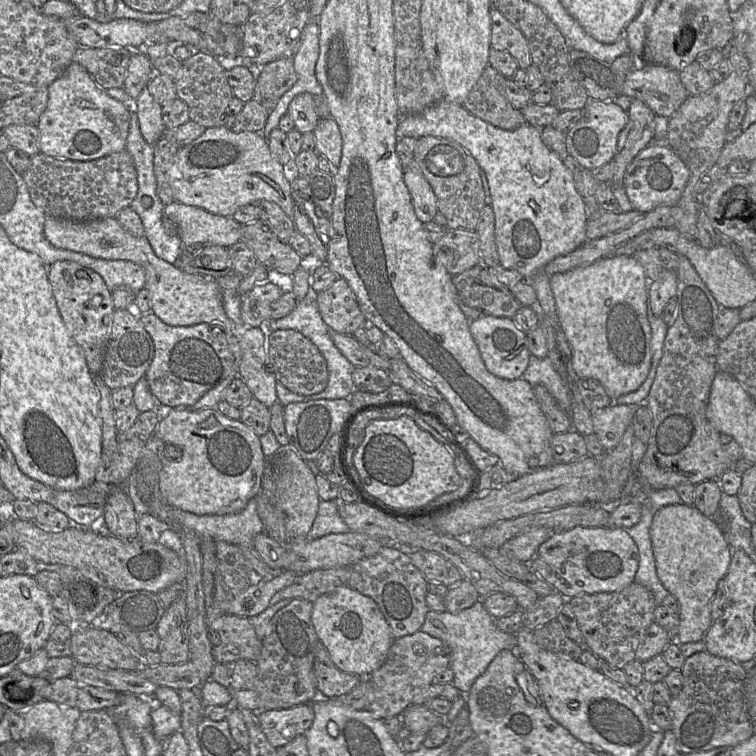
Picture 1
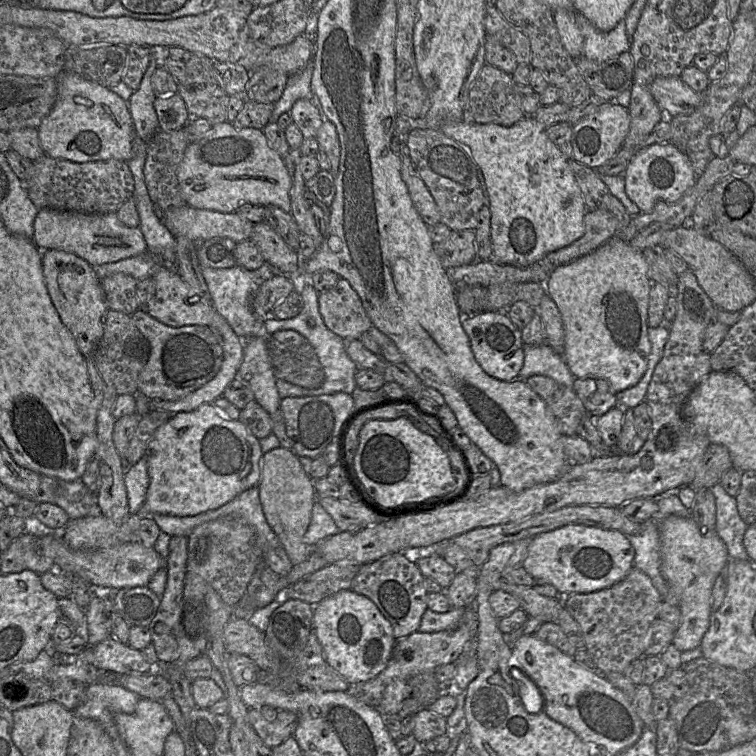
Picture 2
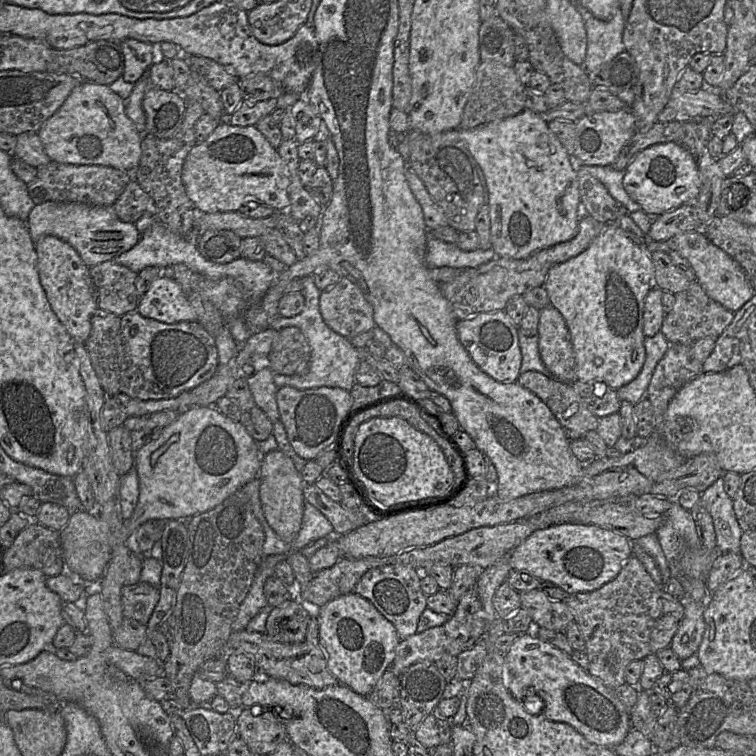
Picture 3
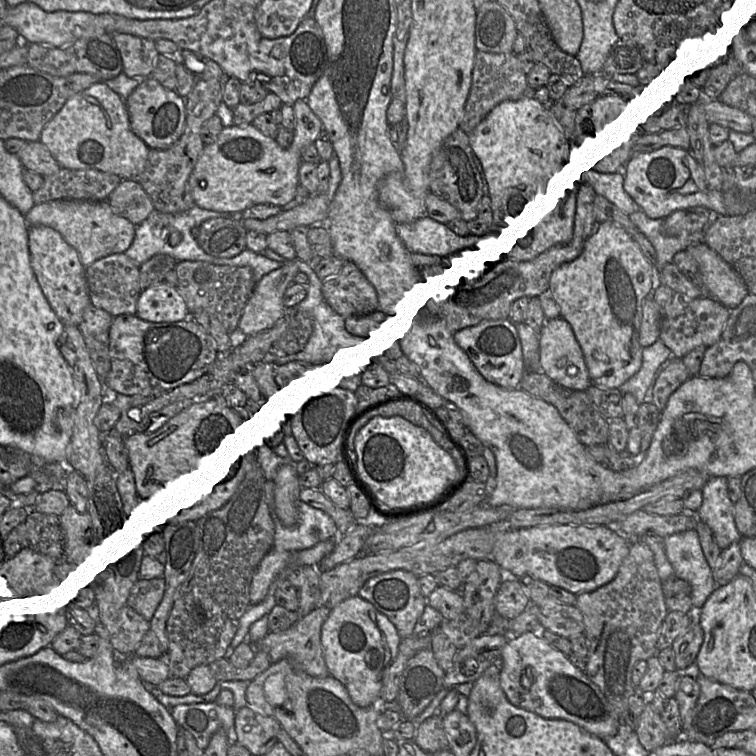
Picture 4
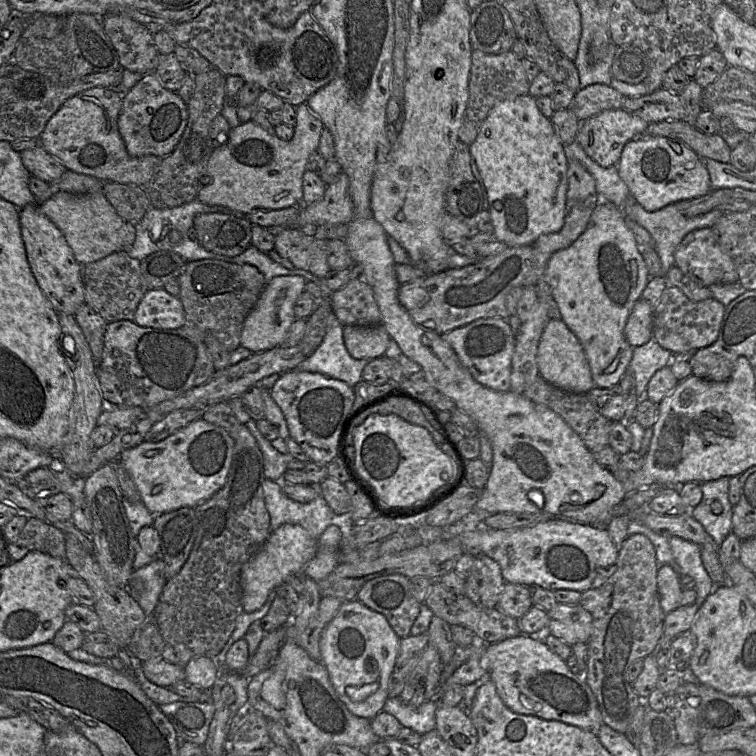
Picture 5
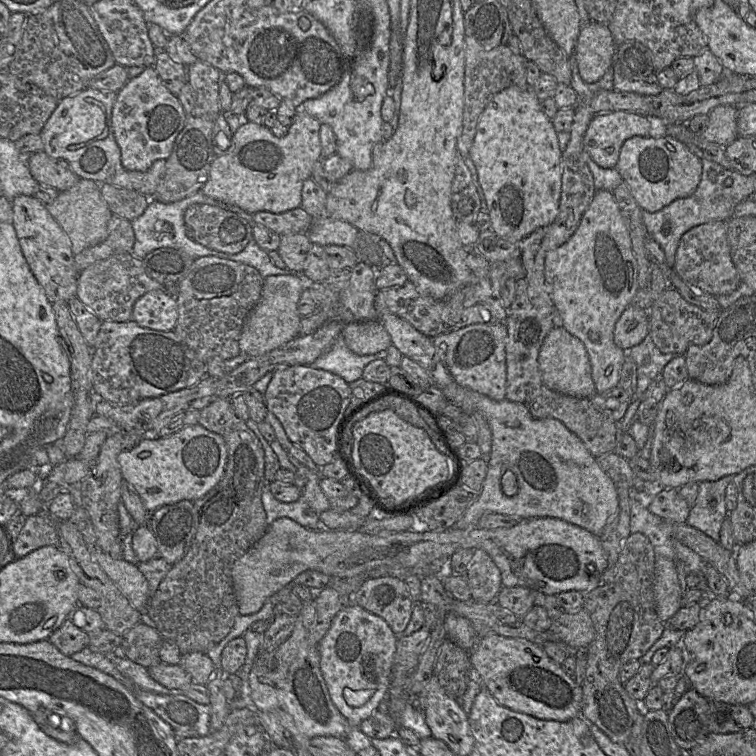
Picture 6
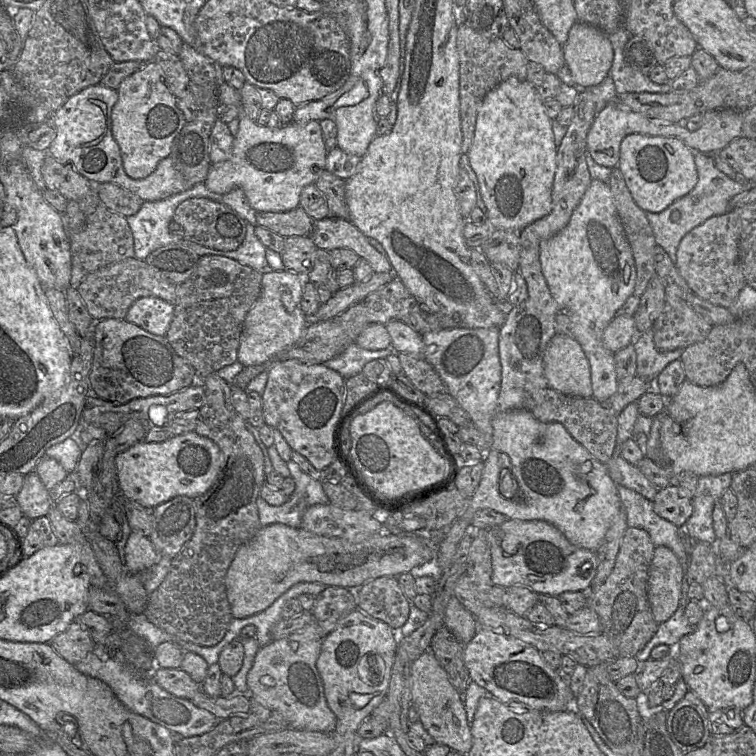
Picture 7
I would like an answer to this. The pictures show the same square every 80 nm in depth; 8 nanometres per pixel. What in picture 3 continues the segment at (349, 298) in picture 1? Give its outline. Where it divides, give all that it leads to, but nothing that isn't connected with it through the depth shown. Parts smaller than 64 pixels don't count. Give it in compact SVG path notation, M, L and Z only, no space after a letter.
M346 277L321 292L319 308L325 324L349 340L376 326L372 305Z

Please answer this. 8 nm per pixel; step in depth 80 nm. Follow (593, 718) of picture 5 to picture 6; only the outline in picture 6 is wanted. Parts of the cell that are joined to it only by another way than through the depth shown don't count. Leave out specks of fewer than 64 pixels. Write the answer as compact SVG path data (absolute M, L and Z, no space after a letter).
M498 634L478 639L470 651L472 667L484 688L504 707L542 720L566 722L581 716L583 691L539 644Z

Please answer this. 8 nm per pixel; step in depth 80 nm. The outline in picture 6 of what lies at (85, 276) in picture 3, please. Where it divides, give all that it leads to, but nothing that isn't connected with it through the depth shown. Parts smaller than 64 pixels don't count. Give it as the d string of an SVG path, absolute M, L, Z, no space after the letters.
M19 195L11 201L13 227L23 256L50 303L68 302L77 296L78 275L71 242L48 212L46 205L34 196Z

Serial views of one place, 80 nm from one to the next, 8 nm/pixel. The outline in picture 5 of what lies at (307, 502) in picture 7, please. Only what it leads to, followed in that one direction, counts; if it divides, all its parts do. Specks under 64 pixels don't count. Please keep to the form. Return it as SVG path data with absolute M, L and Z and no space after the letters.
M265 479L263 494L265 507L270 516L271 531L290 523L303 527L318 540L325 529L333 524L334 512L321 494L308 503L288 498L281 489L282 482Z

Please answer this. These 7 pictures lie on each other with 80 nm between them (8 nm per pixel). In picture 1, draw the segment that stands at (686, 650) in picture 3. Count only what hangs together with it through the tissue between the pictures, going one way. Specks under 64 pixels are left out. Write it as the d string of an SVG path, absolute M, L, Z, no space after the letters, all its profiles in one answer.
M667 505L653 515L650 538L659 580L676 597L680 606L680 623L675 640L678 644L703 640L713 620L711 601L718 582L726 576L732 548L720 526L694 505Z

